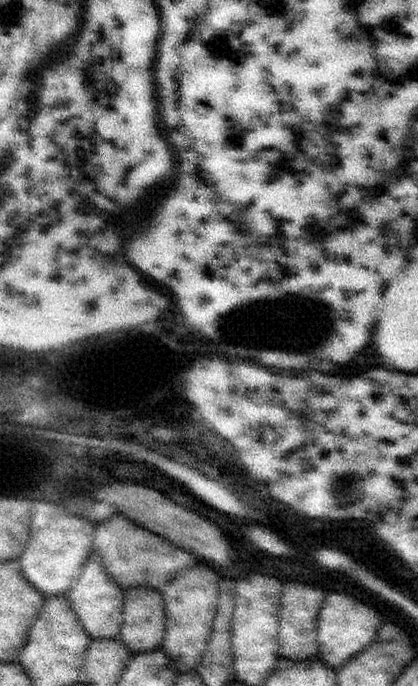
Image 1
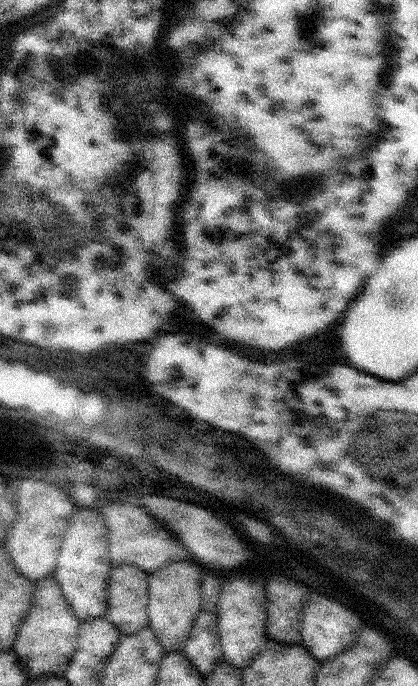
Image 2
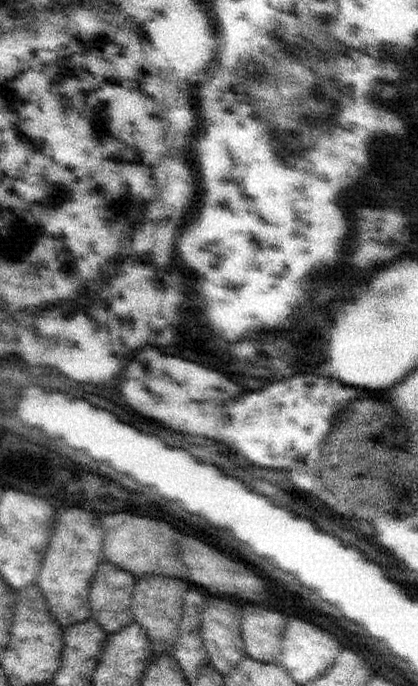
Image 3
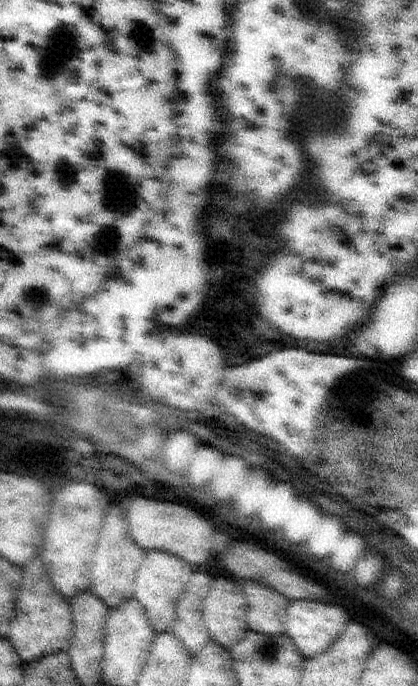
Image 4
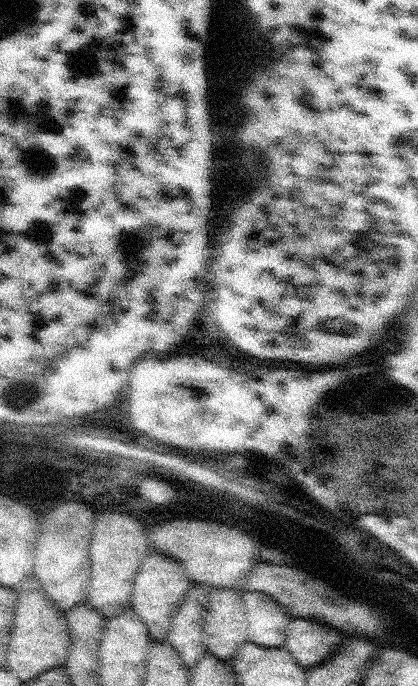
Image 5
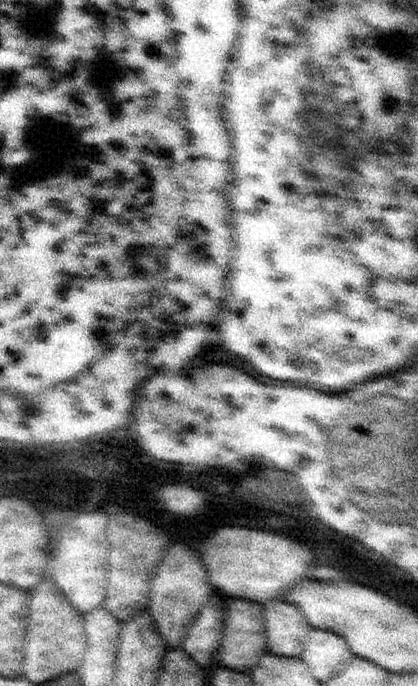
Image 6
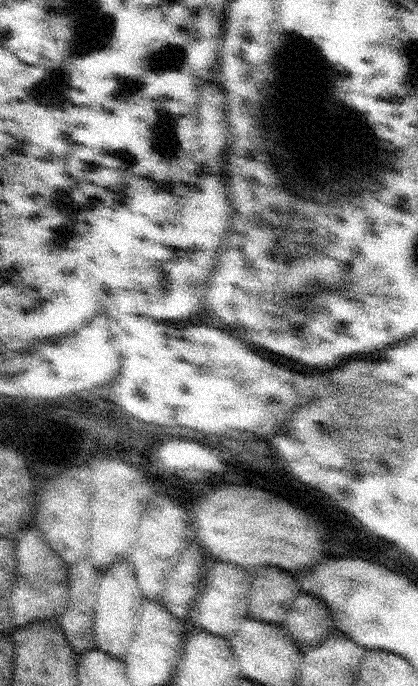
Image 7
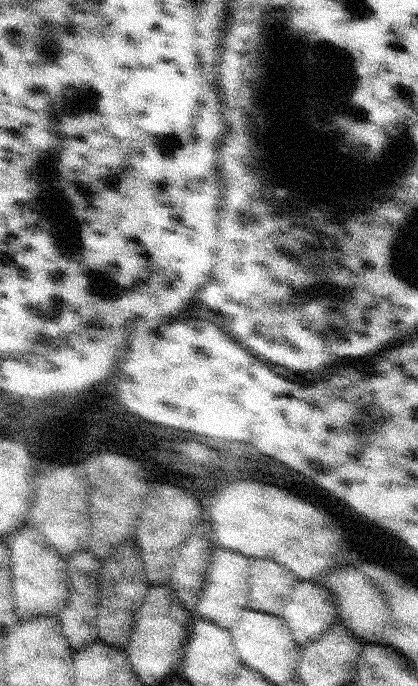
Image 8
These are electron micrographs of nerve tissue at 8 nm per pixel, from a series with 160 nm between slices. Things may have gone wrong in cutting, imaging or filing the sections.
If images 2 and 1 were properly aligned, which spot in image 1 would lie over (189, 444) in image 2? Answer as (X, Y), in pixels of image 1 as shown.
(199, 452)

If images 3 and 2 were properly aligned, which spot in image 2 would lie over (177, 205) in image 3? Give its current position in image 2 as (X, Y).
(182, 187)

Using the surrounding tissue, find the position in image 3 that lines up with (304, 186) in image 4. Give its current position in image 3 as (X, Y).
(298, 206)

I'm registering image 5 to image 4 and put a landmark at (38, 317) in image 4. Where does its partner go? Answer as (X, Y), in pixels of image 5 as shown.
(28, 344)

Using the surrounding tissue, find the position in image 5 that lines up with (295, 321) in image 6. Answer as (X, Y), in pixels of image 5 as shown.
(277, 306)

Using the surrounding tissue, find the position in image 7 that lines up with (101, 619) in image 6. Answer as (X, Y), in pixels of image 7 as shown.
(83, 578)

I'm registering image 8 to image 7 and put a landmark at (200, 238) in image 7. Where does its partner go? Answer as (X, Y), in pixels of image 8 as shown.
(198, 236)

